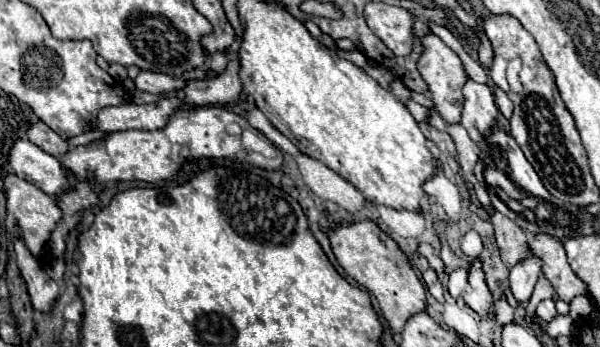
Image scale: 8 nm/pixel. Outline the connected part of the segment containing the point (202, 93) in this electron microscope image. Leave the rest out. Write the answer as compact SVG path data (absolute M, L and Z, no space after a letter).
M231 59L225 71L217 79L209 81L191 81L185 89L185 101L189 105L217 105L237 101L241 95L241 79L239 79L239 61Z

